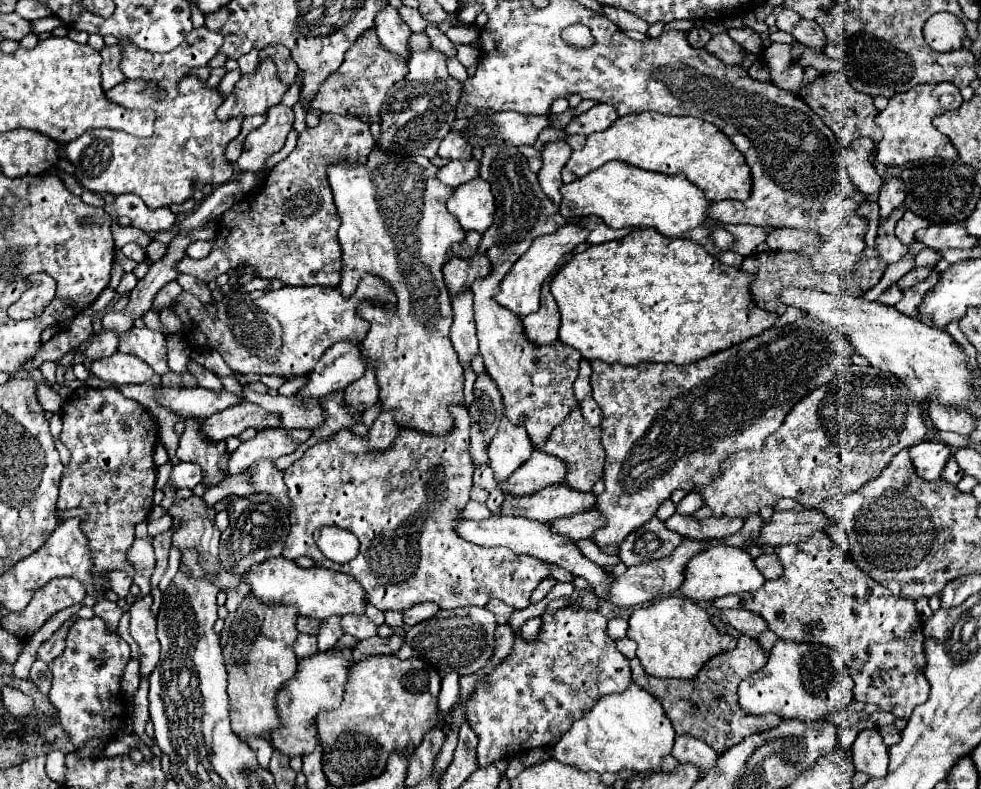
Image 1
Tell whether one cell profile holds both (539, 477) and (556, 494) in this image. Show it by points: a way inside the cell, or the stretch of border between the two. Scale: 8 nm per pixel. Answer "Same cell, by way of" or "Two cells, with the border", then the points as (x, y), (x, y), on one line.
Two cells, with the border (514, 496), (532, 495), (533, 493), (537, 493), (537, 491), (542, 491), (543, 489), (545, 489), (545, 487), (550, 487), (551, 485), (564, 484)

